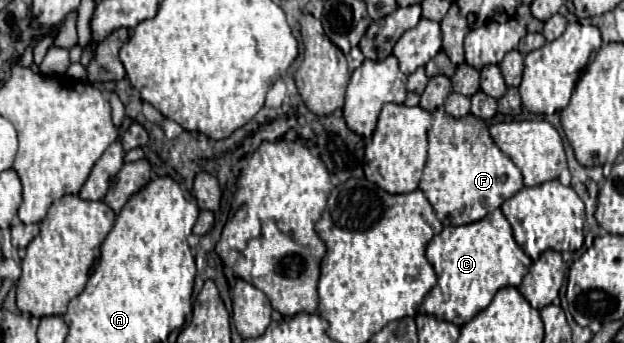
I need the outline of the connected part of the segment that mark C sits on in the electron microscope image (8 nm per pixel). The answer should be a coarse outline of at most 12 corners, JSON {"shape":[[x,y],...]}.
{"shape":[[499,208],[443,228],[419,312],[457,326],[533,260]]}

